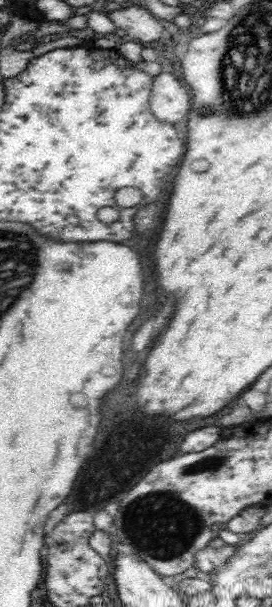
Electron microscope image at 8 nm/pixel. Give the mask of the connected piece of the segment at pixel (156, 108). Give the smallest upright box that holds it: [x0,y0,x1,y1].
[151,72,191,122]

